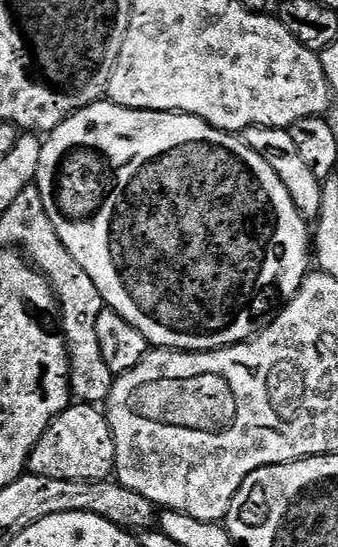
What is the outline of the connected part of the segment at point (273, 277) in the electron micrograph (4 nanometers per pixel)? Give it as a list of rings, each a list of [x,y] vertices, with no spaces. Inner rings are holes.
[[[106,99],[95,101],[62,121],[44,140],[35,184],[41,191],[49,219],[53,219],[53,227],[57,227],[57,235],[61,235],[61,243],[65,243],[69,255],[81,263],[85,275],[93,279],[97,291],[101,291],[104,306],[135,327],[151,347],[209,353],[212,349],[225,349],[251,340],[275,320],[276,313],[293,299],[293,295],[297,295],[309,272],[307,264],[313,261],[313,237],[308,222],[297,211],[289,191],[285,191],[285,183],[277,179],[277,171],[236,134],[222,133],[188,113],[145,111],[121,107]]]

